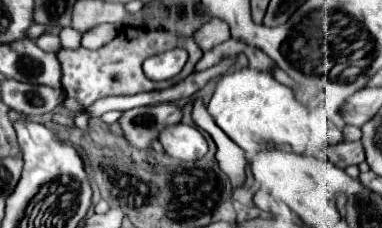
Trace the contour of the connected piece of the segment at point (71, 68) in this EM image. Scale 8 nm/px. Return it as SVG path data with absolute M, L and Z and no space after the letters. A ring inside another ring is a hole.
M140 27L122 29L112 41L96 51L90 51L82 46L78 49L61 48L58 51L58 61L62 65L61 82L64 95L70 99L76 99L84 107L84 111L88 111L88 107L102 97L136 95L136 93L144 93L144 91L172 87L172 85L180 83L182 79L186 79L194 71L194 65L200 61L200 57L202 57L202 49L194 43L192 37L180 37L180 35L176 35L172 31L164 31L164 29L154 31L154 29L140 29ZM174 47L184 47L190 53L188 63L182 69L182 73L178 73L170 81L160 81L160 83L150 81L142 71L142 61L154 53L162 53L162 51L174 49Z

